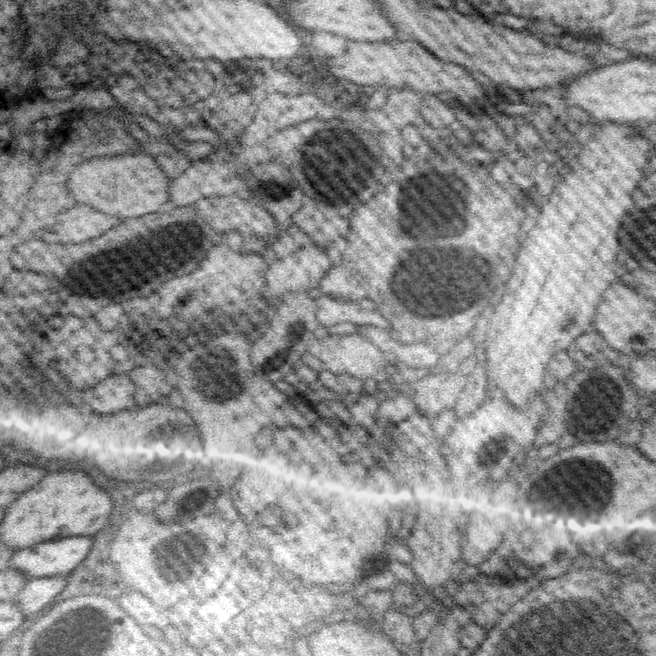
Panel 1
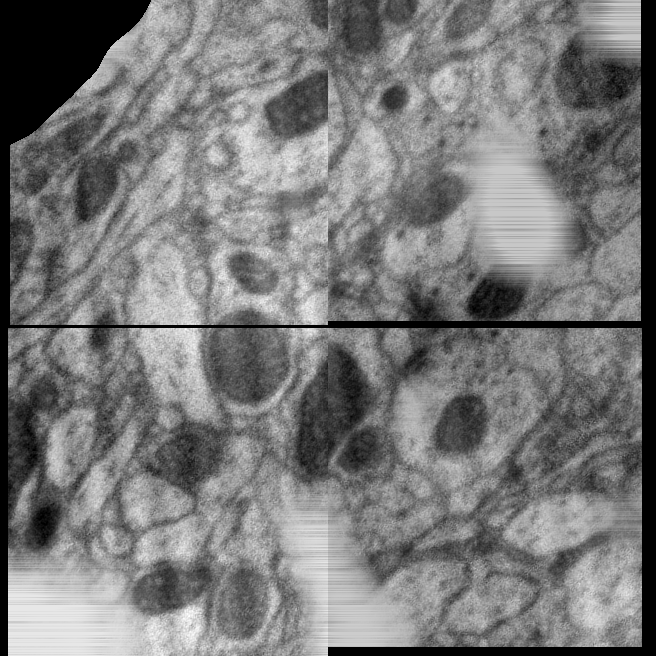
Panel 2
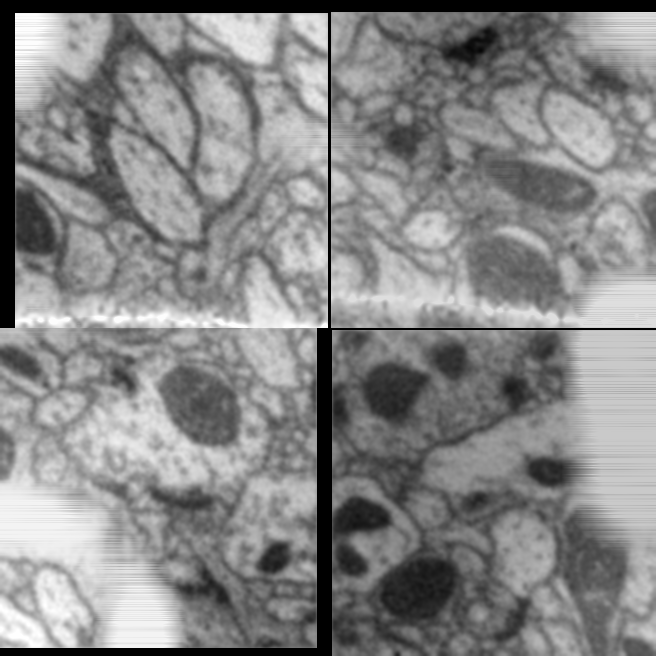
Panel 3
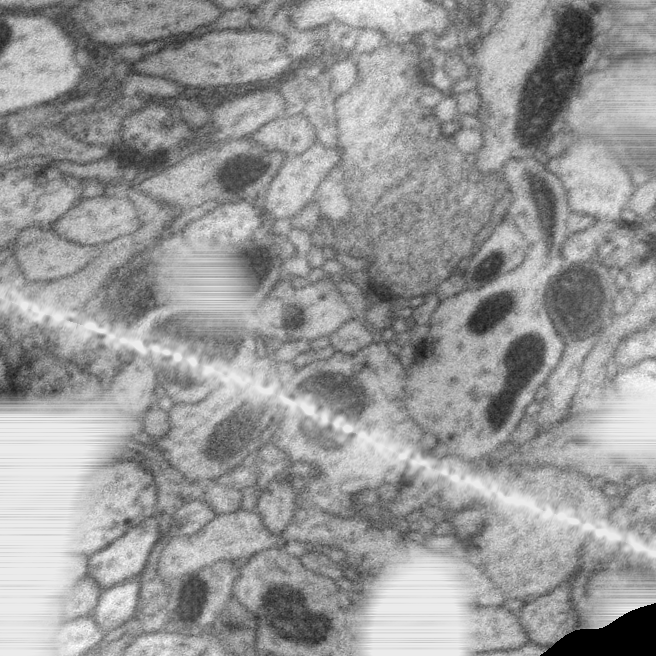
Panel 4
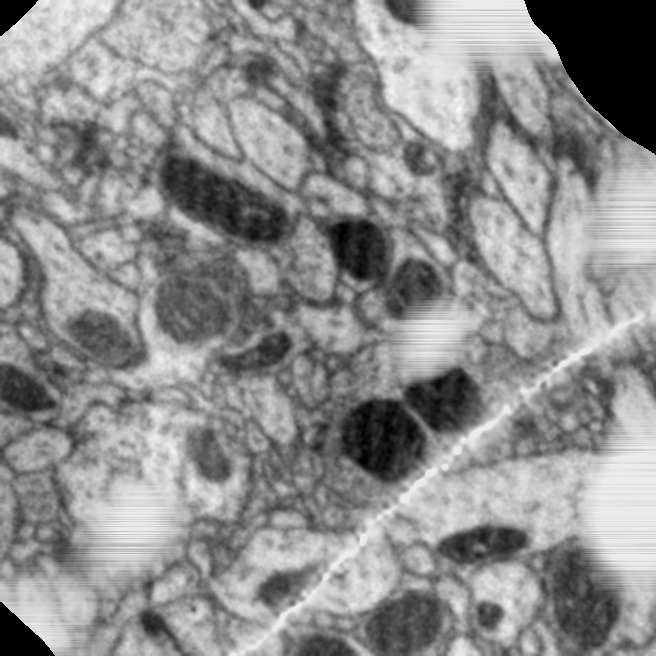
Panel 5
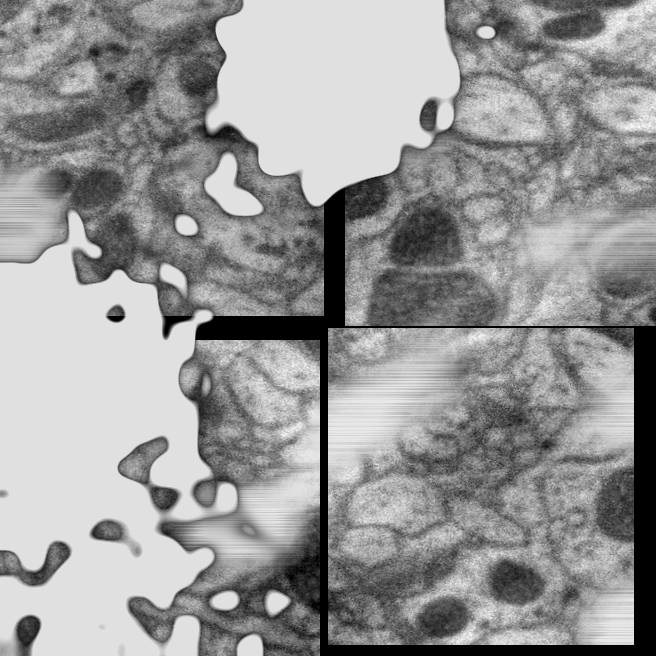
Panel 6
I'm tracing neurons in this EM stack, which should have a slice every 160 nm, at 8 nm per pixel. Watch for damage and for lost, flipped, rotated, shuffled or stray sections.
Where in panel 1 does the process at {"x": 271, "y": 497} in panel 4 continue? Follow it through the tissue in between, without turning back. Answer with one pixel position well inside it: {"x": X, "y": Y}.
{"x": 249, "y": 577}

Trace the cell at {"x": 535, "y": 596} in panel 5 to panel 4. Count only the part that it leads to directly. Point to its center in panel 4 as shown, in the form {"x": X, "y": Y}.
{"x": 596, "y": 183}

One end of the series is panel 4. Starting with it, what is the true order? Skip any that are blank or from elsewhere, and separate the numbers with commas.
4, 3, 5, 1, 6, 2

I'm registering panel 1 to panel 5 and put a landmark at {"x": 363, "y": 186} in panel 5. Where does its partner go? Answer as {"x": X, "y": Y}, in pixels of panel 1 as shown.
{"x": 227, "y": 138}

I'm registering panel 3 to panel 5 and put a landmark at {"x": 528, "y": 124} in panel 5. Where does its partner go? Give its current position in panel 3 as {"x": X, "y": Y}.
{"x": 174, "y": 74}

